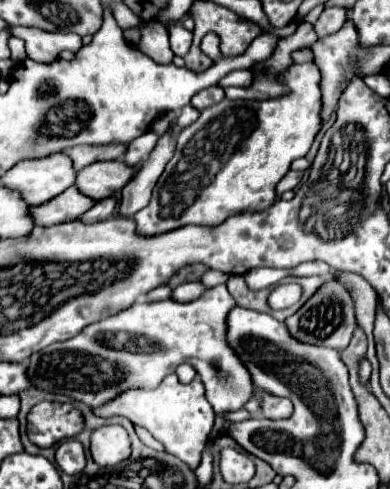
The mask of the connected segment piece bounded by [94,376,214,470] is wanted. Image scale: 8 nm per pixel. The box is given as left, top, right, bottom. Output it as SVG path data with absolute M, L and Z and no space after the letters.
M166 376L158 388L144 390L144 388L132 388L114 398L114 402L106 402L104 406L98 406L96 416L126 416L130 422L144 426L156 440L164 444L164 450L168 454L174 454L184 464L188 464L190 470L198 468L198 462L202 458L202 450L206 446L206 438L214 426L214 410L210 410L210 402L206 400L204 386L200 378L194 378L190 384L180 384L176 376Z

